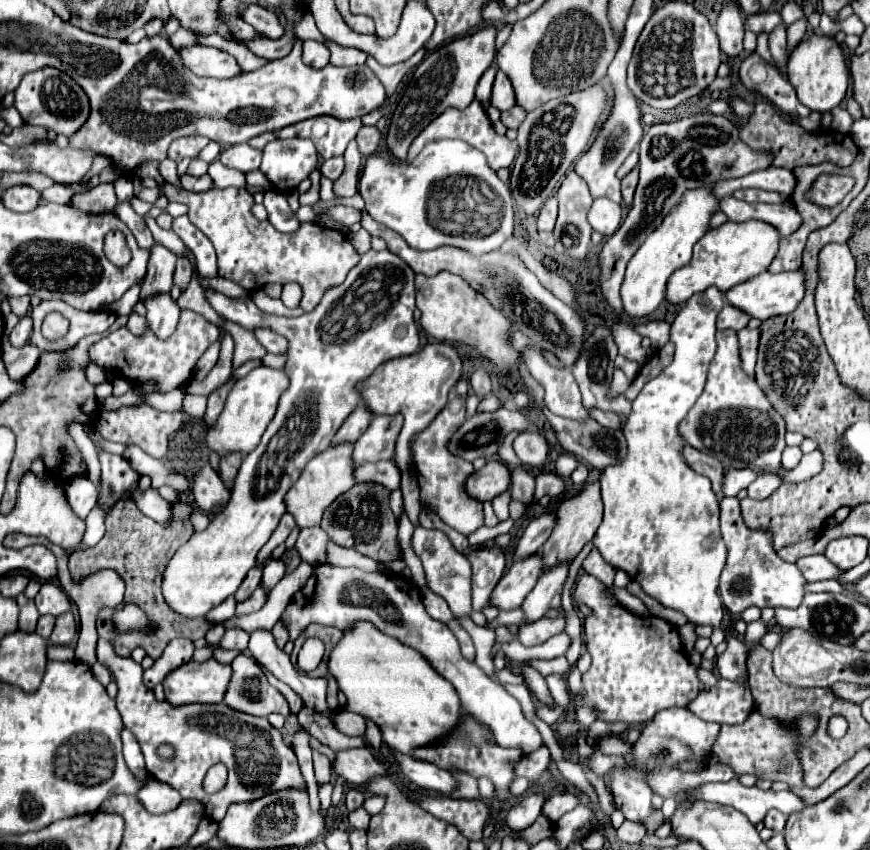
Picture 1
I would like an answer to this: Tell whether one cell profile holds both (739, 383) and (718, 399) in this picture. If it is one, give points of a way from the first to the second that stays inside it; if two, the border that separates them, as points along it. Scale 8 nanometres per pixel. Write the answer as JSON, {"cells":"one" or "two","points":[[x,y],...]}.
{"cells":"one","points":[[733,397]]}

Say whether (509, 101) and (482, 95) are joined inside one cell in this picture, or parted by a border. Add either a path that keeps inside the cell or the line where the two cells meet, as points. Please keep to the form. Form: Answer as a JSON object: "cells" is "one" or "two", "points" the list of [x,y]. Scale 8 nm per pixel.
{"cells":"two","points":[[490,103],[493,84],[498,70]]}

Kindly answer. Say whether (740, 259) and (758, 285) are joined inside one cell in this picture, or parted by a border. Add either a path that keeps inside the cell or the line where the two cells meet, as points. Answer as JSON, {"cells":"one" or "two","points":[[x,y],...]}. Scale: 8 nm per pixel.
{"cells":"two","points":[[735,286],[768,269]]}

